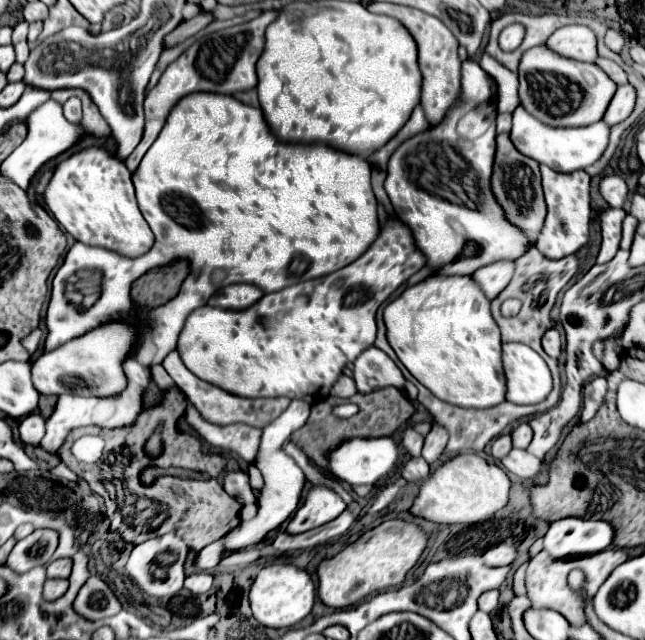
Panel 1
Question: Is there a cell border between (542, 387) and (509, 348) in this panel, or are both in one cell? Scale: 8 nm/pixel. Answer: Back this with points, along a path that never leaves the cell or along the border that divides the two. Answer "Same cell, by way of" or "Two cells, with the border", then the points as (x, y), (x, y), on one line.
Same cell, by way of (541, 382), (512, 358)

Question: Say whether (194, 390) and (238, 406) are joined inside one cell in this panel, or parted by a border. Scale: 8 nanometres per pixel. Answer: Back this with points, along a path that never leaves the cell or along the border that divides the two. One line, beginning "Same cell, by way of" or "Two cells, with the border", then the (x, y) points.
Same cell, by way of (215, 400)

